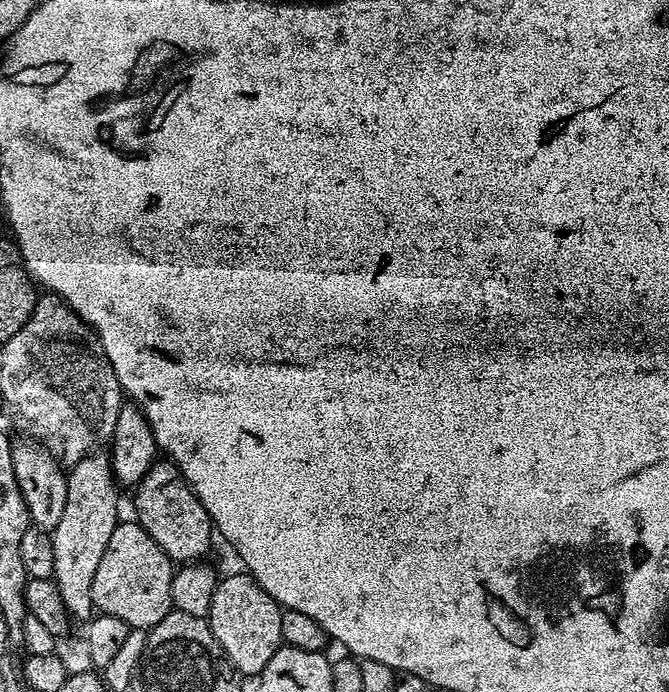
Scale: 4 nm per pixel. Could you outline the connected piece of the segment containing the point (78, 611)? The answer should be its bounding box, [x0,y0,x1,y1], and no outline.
[50,454,118,622]

